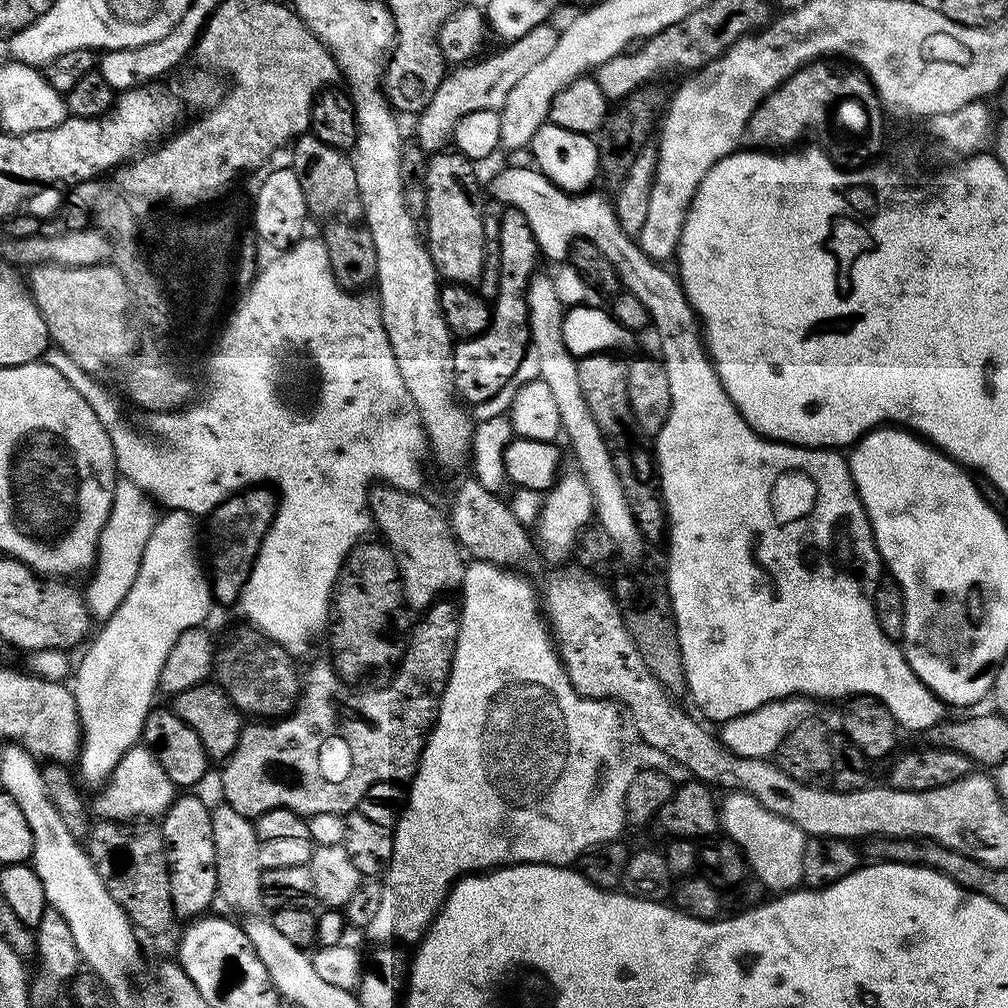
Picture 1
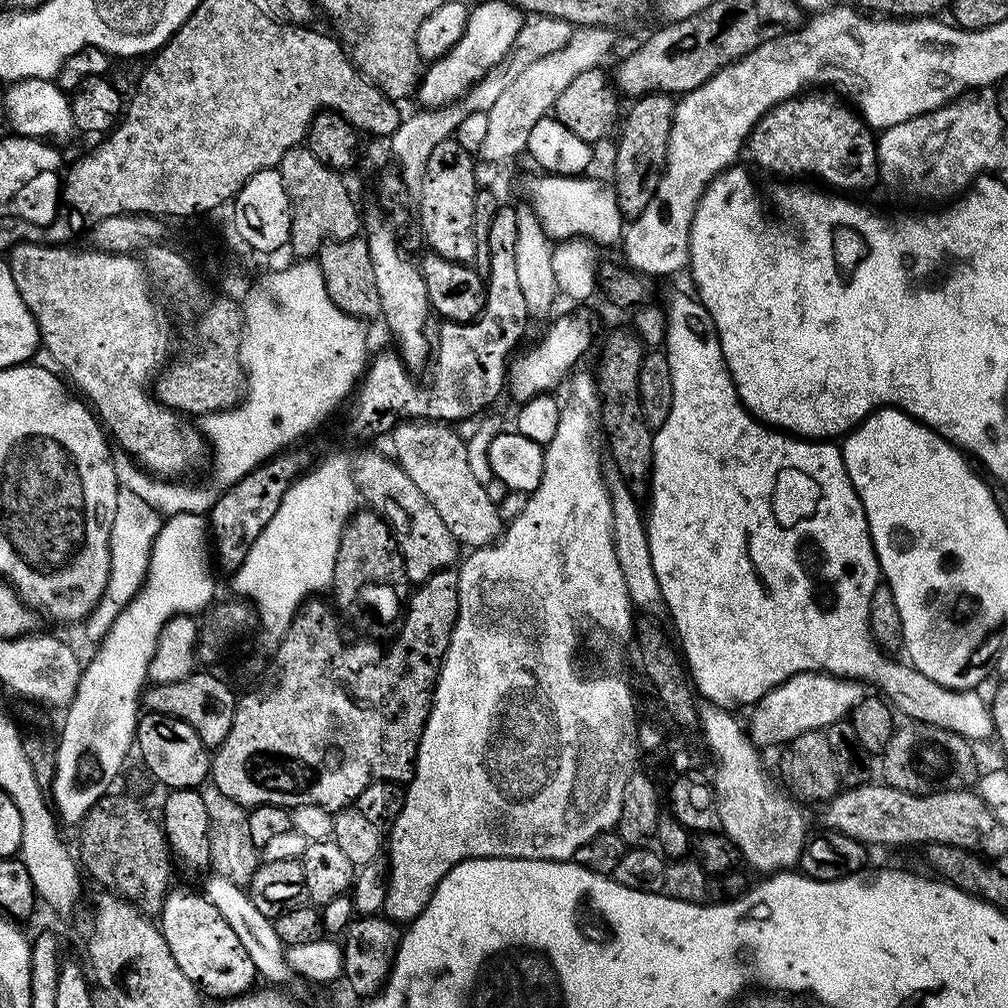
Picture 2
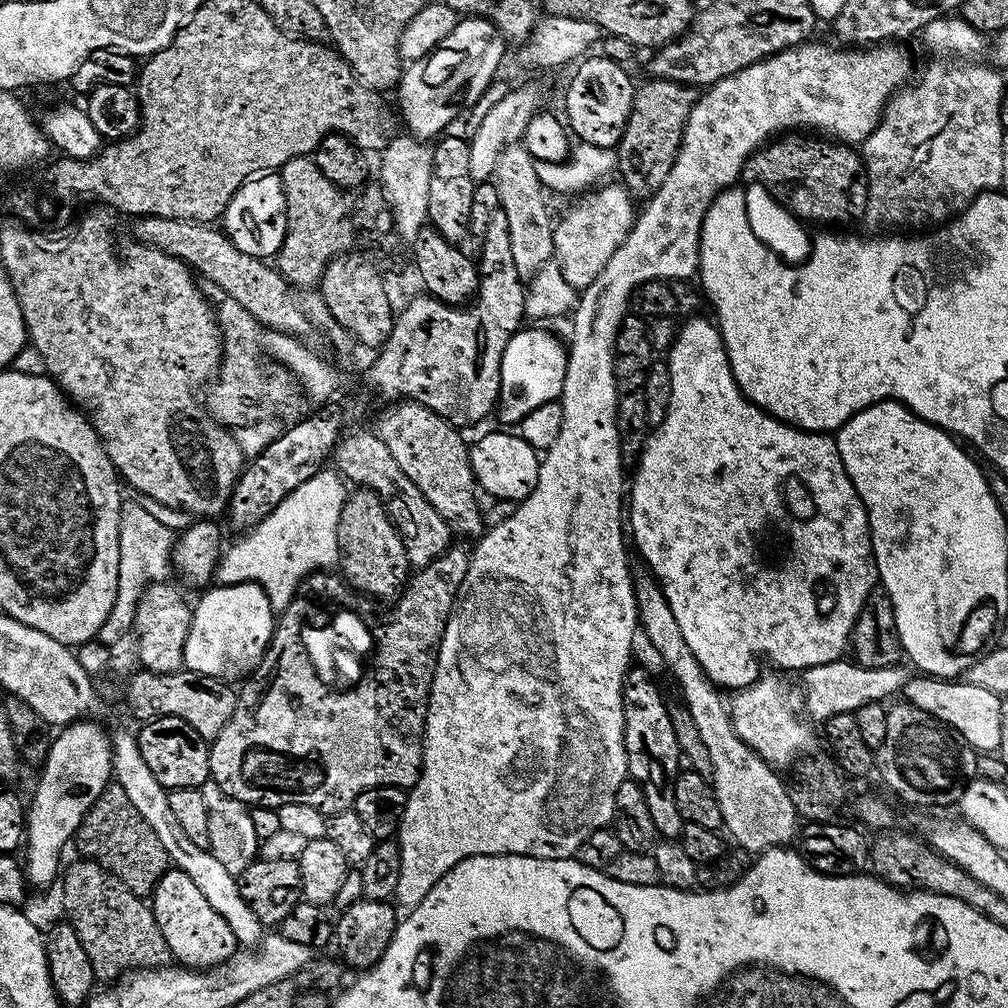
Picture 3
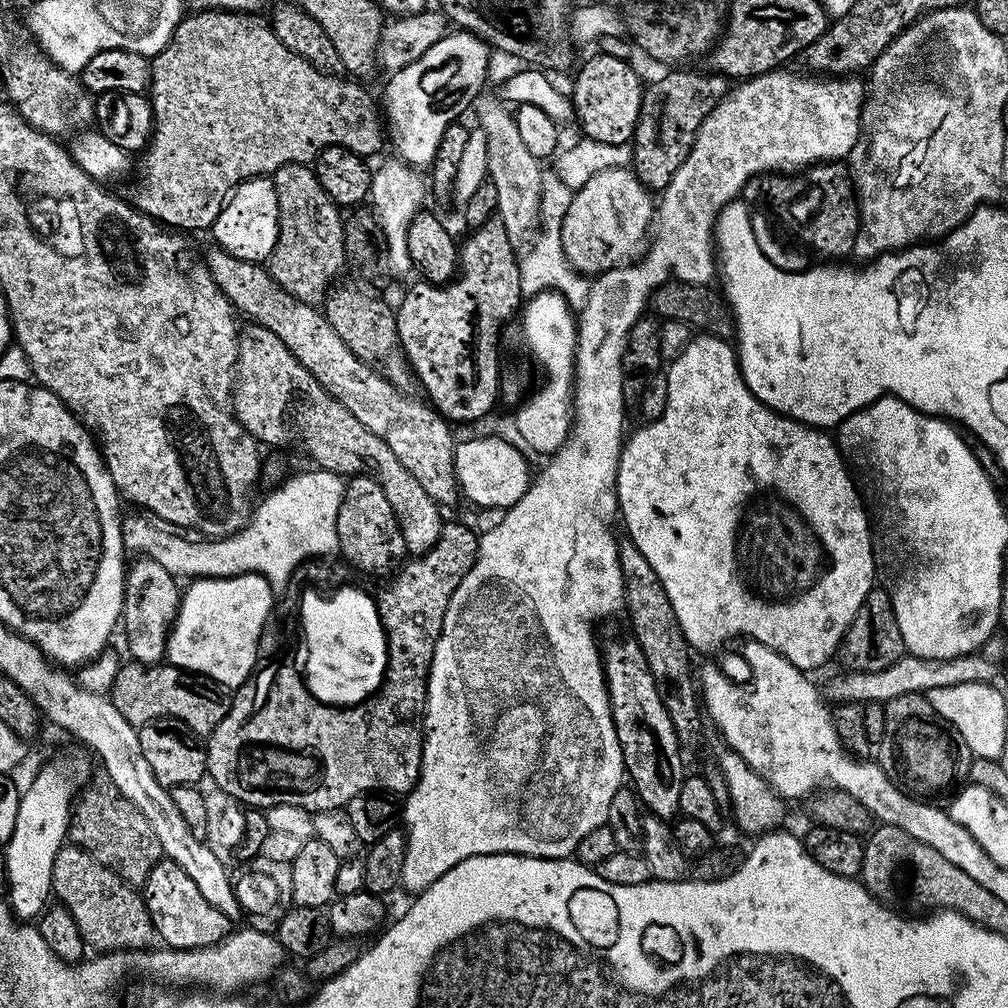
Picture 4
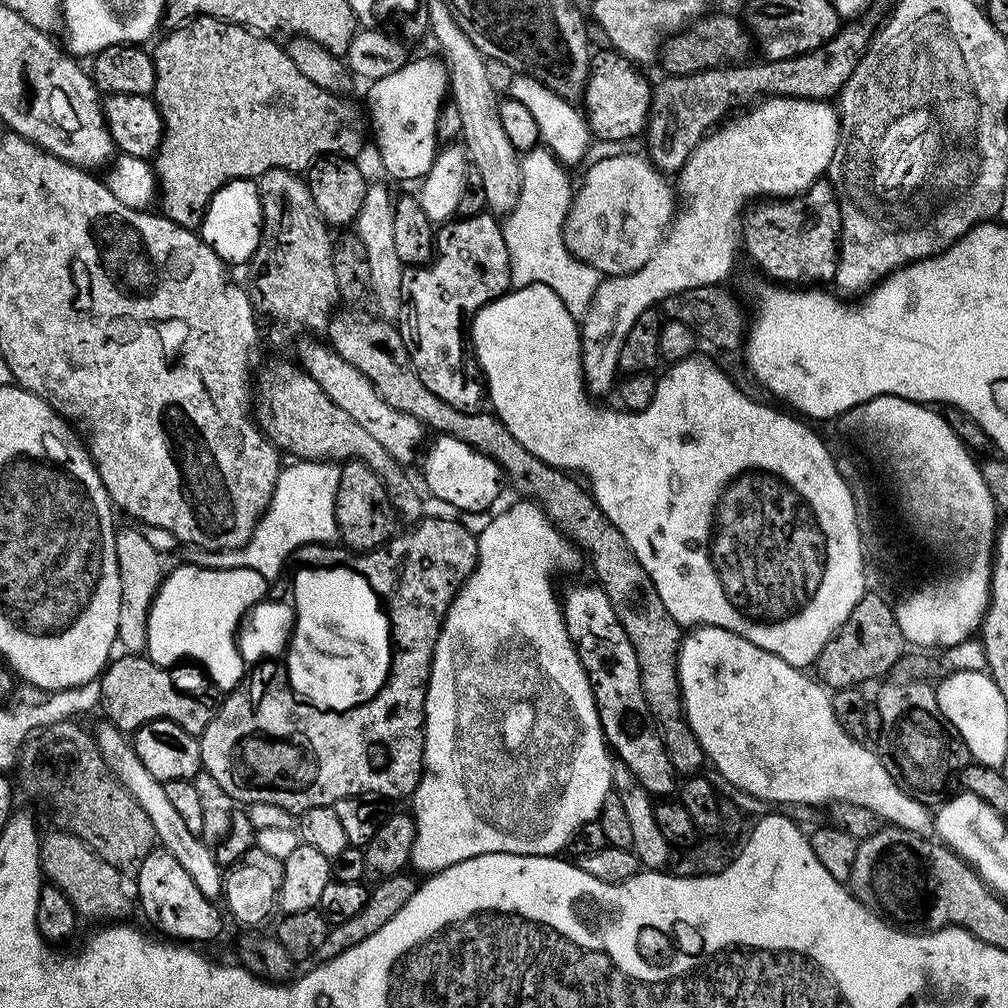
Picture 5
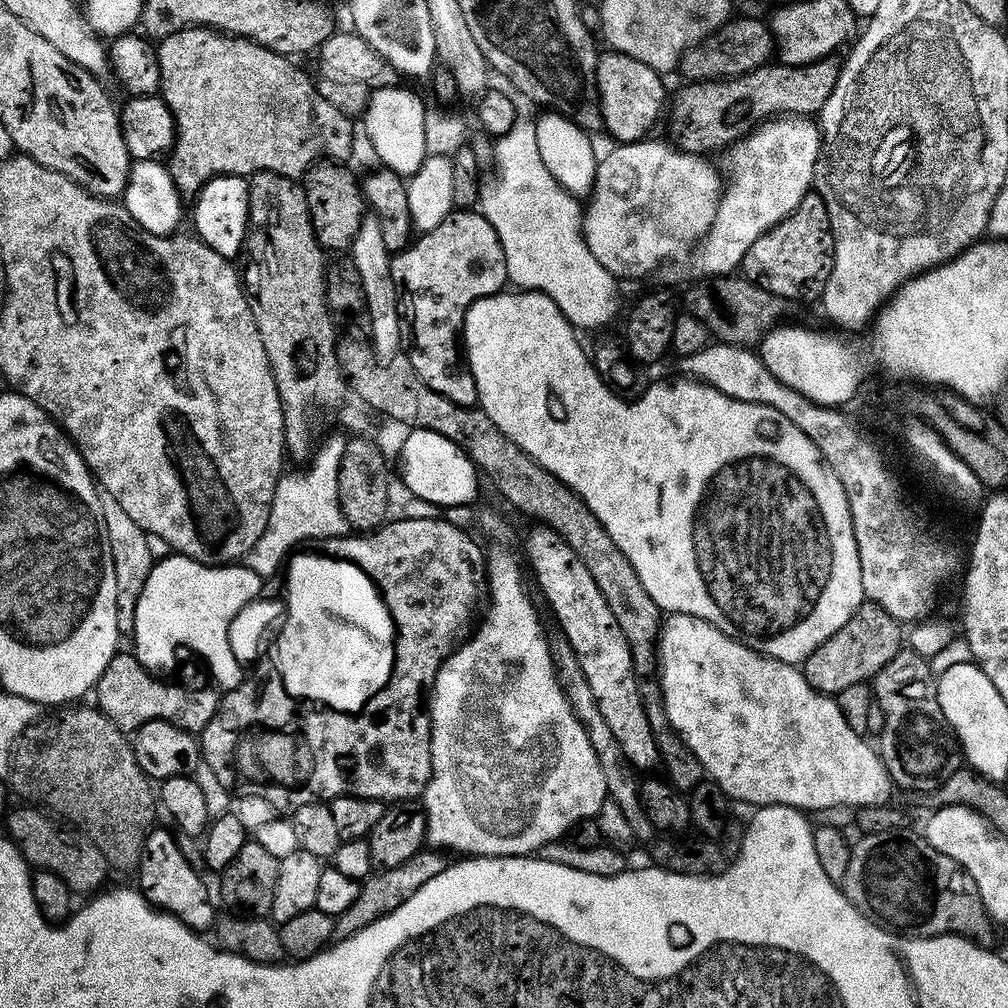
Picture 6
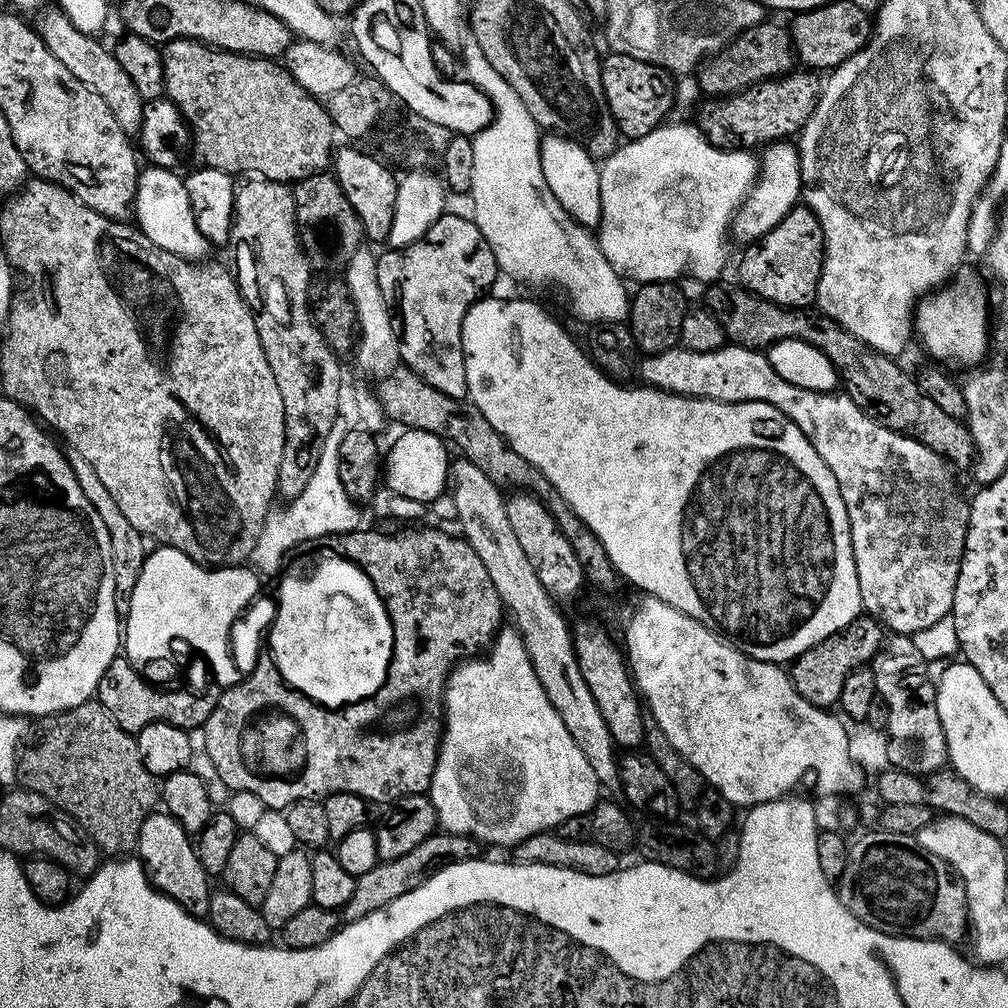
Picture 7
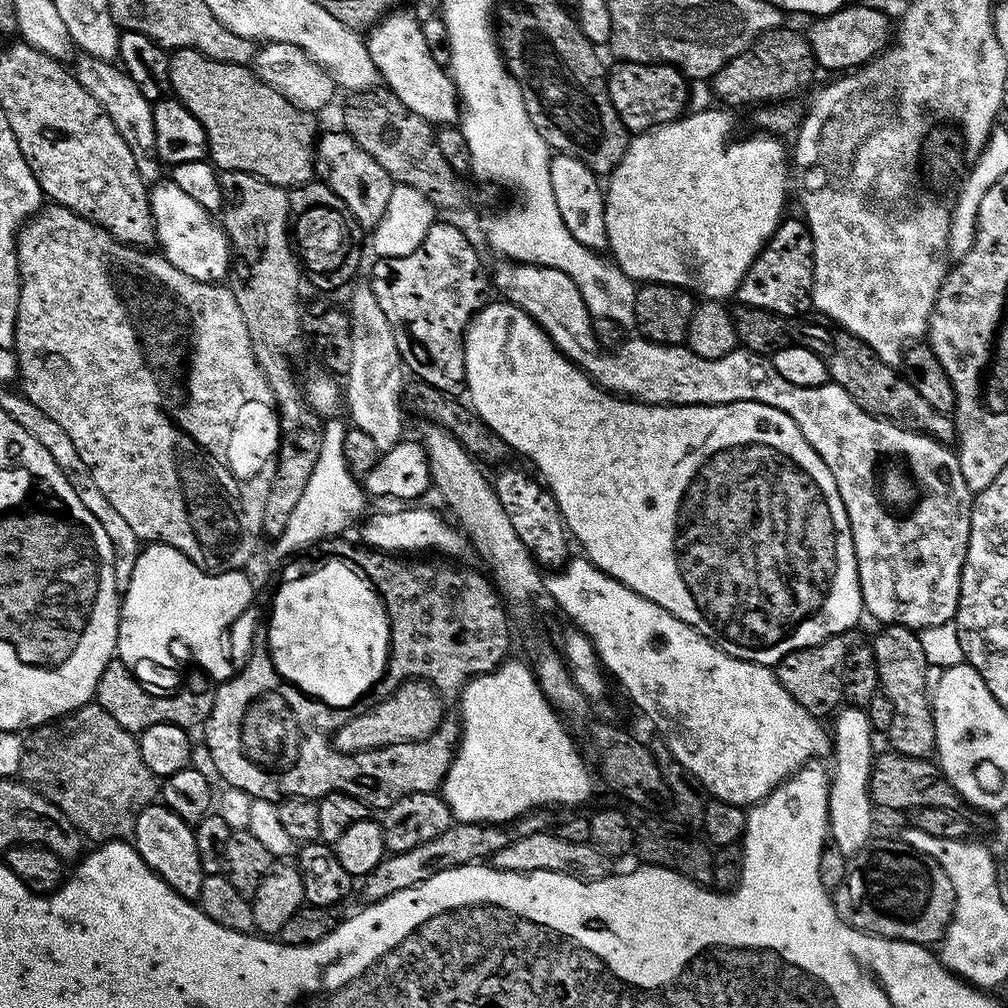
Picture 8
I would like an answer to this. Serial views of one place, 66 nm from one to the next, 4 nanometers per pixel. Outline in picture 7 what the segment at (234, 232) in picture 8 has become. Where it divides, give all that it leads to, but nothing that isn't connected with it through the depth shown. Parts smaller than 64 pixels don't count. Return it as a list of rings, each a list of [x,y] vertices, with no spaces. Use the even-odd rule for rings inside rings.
[[[244,178],[235,185],[236,197],[232,211],[231,243],[240,247],[240,261],[235,271],[238,273],[240,293],[256,316],[258,338],[262,342],[262,350],[266,354],[266,362],[270,362],[270,370],[274,370],[274,382],[278,382],[278,390],[282,394],[284,407],[284,453],[282,466],[278,466],[278,482],[276,491],[281,501],[287,502],[298,498],[302,490],[314,478],[314,470],[318,470],[318,458],[329,443],[332,427],[336,424],[336,411],[340,408],[340,364],[338,356],[327,344],[314,319],[314,308],[308,305],[308,287],[312,284],[313,269],[300,244],[296,231],[296,199],[292,188],[283,180],[266,180],[263,178]]]

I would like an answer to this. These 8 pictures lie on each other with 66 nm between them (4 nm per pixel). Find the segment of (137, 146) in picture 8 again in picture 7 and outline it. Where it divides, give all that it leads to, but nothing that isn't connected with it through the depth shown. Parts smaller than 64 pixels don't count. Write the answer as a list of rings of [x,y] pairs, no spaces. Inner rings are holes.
[[[54,6],[51,9],[43,11],[42,18],[36,22],[36,29],[47,50],[52,52],[73,76],[106,101],[106,106],[110,106],[110,114],[114,114],[118,126],[122,126],[122,130],[129,138],[139,137],[145,101],[135,89],[134,82],[127,77],[126,70],[119,65],[115,53],[109,47],[107,49],[102,46],[98,42],[99,39],[78,30],[59,7]]]

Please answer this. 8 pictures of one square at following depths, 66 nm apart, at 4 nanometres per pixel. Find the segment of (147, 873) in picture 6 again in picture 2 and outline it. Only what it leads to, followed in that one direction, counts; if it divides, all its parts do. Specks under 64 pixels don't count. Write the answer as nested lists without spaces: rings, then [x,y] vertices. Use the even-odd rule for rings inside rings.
[[[170,890],[158,917],[158,927],[166,938],[166,946],[170,946],[170,954],[174,954],[174,962],[178,962],[178,970],[182,970],[186,978],[193,980],[205,993],[208,991],[219,998],[233,998],[243,996],[257,983],[254,962],[242,946],[241,939],[199,891]]]

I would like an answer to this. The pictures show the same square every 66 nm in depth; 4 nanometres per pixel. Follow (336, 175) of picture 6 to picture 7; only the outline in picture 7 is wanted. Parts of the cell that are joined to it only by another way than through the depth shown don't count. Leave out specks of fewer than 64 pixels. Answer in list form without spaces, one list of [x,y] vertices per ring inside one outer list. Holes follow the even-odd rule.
[[[328,170],[295,181],[292,193],[296,199],[296,231],[309,265],[317,273],[343,273],[365,239],[364,228],[354,206],[350,206],[350,198],[346,198],[335,175]]]

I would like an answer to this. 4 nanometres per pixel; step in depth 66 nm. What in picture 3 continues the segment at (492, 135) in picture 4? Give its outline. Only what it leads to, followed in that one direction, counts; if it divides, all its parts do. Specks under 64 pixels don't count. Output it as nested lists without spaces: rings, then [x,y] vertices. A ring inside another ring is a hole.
[[[517,142],[501,152],[494,173],[500,195],[499,211],[504,212],[510,222],[510,251],[514,253],[514,266],[518,266],[522,278],[535,277],[554,256],[554,216],[548,213],[548,204],[544,201],[546,188],[541,184],[537,165],[523,143]]]

